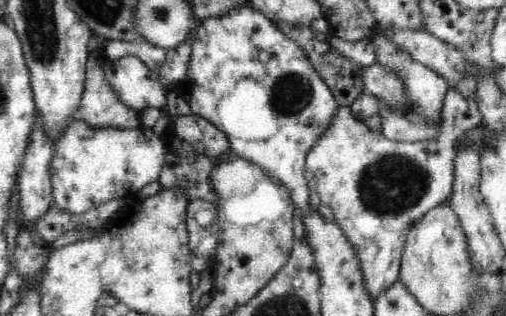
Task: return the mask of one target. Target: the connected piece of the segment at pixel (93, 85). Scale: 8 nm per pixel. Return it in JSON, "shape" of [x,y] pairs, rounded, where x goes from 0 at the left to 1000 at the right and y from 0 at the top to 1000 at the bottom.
{"shape":[[[174,180],[166,288],[154,367],[190,408],[279,402],[277,354],[237,320],[209,253],[202,190]]]}

